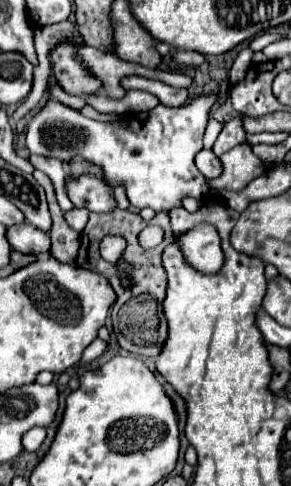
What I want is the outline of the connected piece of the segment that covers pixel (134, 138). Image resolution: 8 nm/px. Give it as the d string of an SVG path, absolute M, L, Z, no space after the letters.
M200 95L182 107L158 105L152 111L129 116L126 125L120 121L104 123L84 117L80 109L72 109L48 97L28 121L26 147L34 155L56 157L62 163L78 155L100 167L102 179L108 185L122 185L132 207L150 207L156 213L170 213L182 207L184 197L202 199L204 193L208 193L206 179L196 169L194 157L202 149L208 113L214 103L216 97Z

